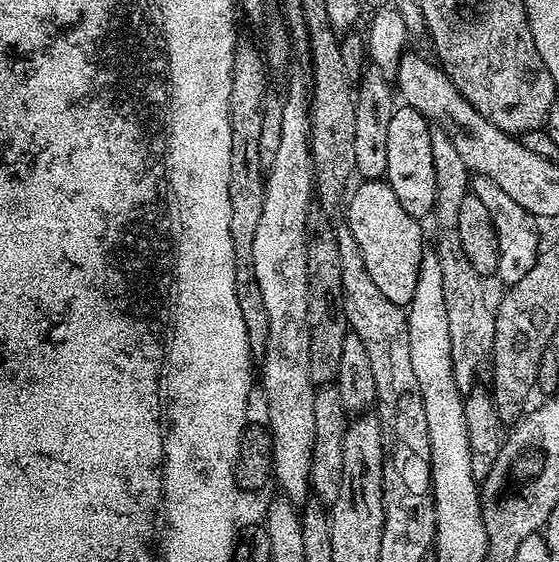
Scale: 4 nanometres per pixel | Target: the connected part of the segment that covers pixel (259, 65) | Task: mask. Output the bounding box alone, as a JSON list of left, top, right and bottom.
[228,40,268,358]

